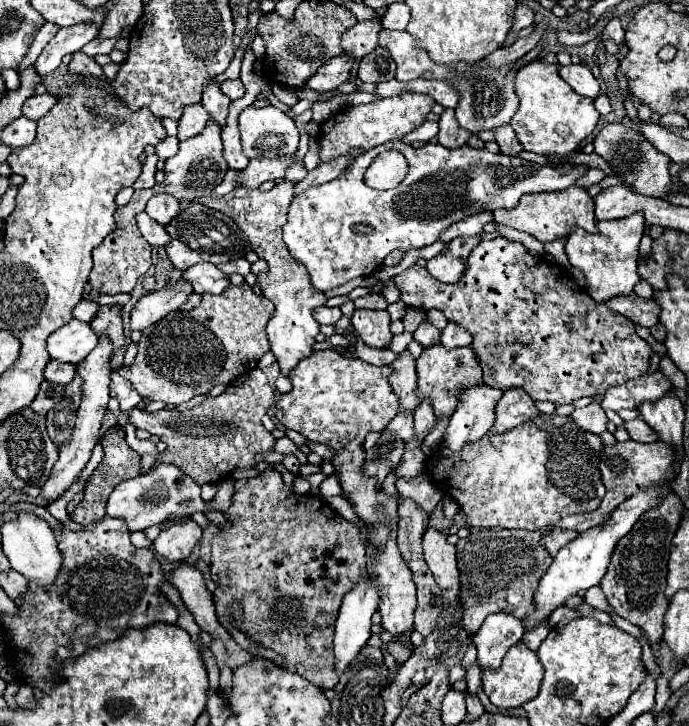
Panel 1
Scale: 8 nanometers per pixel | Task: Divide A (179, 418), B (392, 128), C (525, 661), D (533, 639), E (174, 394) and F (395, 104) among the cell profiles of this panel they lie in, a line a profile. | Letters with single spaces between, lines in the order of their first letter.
A
B F
C
D
E

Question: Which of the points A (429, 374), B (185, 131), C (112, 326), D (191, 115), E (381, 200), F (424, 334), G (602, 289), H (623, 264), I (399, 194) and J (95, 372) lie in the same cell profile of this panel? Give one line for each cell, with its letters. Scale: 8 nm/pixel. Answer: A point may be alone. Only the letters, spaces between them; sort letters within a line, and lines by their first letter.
A
B D
C
E I
F
G H
J

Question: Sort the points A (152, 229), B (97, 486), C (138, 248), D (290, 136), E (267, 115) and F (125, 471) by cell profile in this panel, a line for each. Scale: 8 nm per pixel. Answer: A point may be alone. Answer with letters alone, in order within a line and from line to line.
A
B F
C
D E

